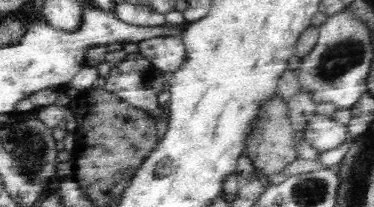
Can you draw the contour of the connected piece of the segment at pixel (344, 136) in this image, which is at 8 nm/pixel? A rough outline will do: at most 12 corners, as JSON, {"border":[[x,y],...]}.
{"border":[[316,114],[306,122],[304,141],[318,154],[350,139],[347,126]]}

